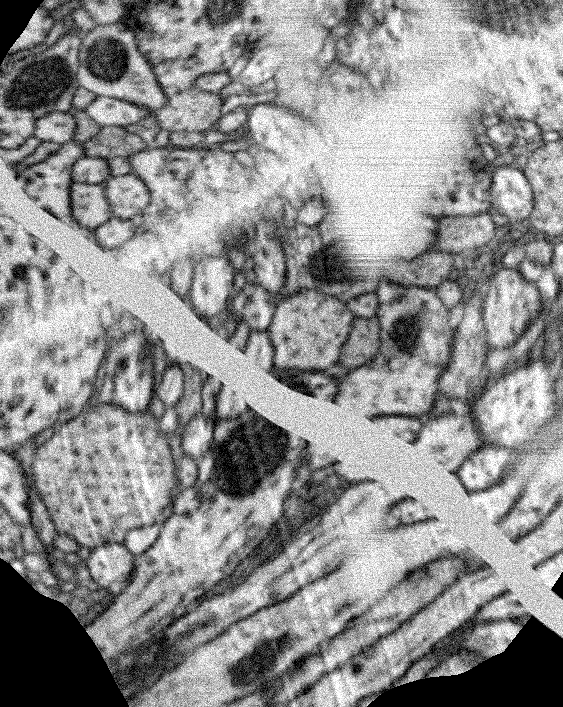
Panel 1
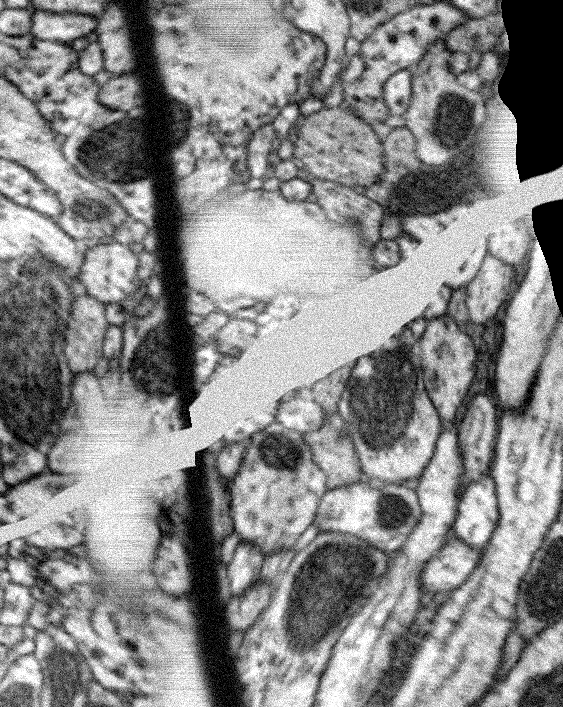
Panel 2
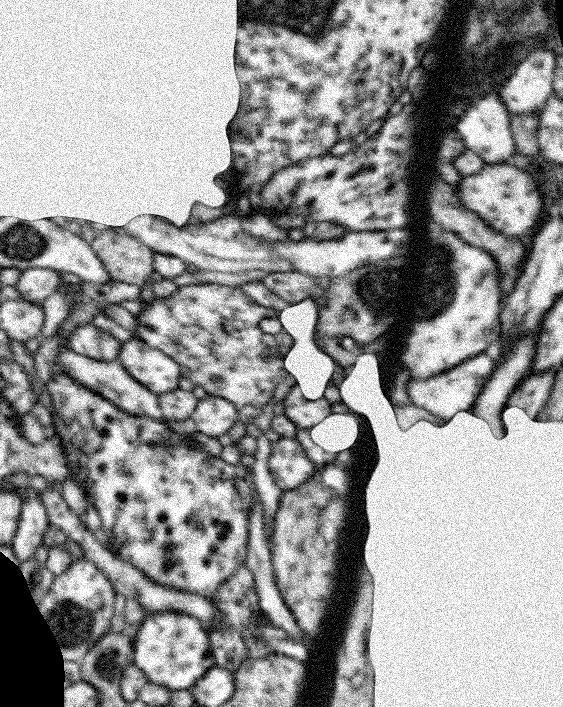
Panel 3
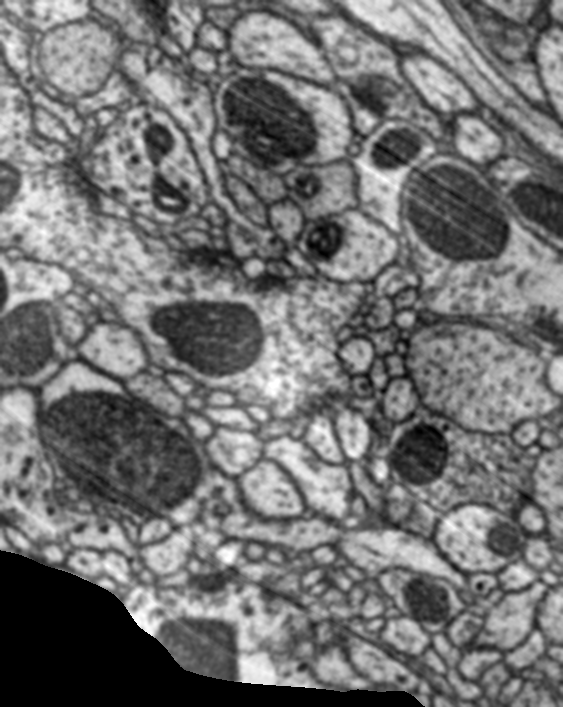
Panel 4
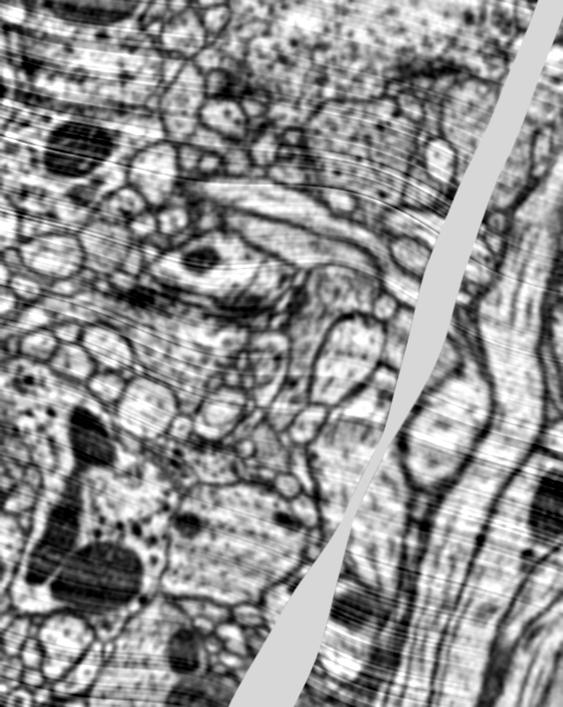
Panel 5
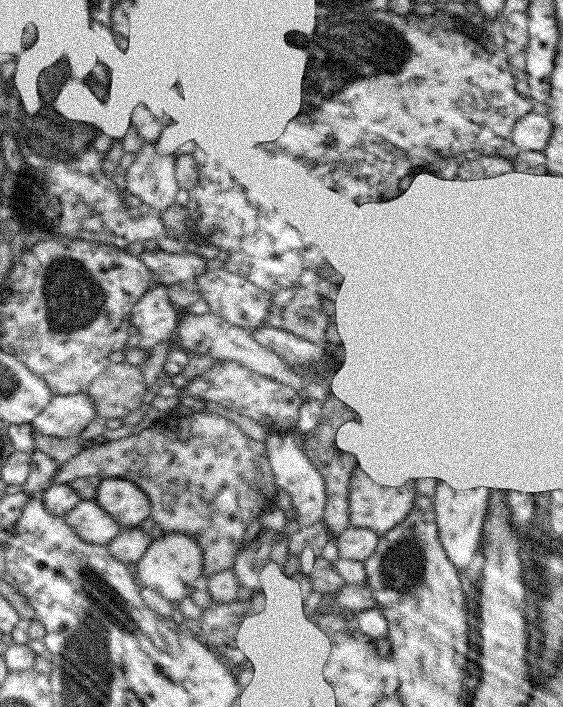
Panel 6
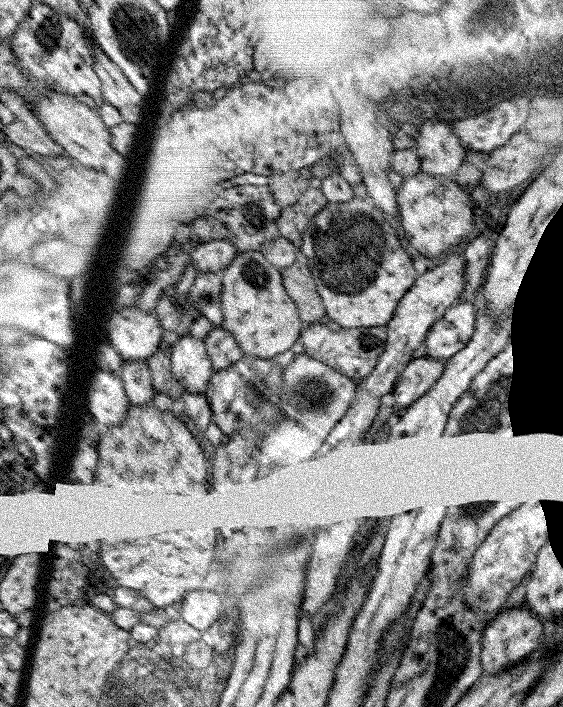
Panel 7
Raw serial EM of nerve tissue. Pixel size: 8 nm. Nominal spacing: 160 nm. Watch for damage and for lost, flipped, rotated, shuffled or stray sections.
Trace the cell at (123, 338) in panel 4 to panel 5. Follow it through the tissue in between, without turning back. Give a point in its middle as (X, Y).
(155, 169)

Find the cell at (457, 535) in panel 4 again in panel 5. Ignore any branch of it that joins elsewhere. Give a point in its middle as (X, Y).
(67, 641)

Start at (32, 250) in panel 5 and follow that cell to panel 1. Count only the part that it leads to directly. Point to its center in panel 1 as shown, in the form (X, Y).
(113, 113)

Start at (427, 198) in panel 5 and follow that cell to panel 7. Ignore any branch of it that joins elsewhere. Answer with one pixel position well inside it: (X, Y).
(286, 189)

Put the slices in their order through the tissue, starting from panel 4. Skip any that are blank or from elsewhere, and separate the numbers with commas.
4, 2, 7, 3, 1, 6, 5

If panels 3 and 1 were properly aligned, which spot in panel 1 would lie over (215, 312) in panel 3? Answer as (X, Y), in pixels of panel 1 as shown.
(230, 173)

